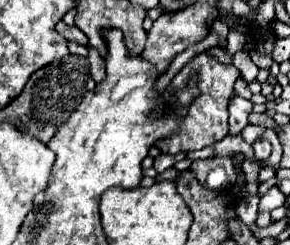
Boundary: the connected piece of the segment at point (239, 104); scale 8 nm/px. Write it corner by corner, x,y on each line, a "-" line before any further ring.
234,94
234,98
230,100
230,106
228,106
228,112
230,112
230,134
236,136
248,124
248,114
252,112
252,102

